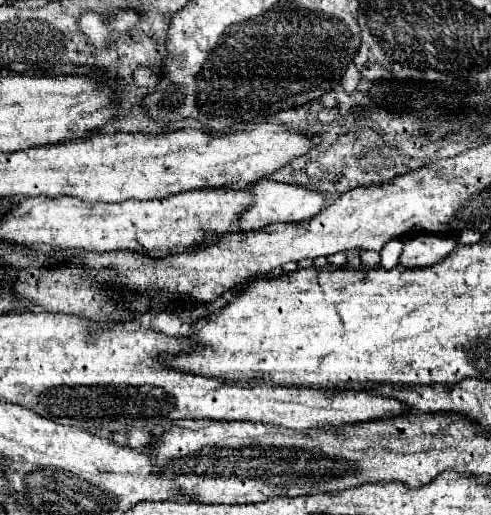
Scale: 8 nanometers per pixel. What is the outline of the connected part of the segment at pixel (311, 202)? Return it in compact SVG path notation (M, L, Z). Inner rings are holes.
M261 179L253 187L255 203L241 215L239 225L243 231L255 231L271 223L295 223L295 221L305 221L315 217L323 207L325 207L325 195L319 191L311 191L301 185L289 185L289 183L277 183L277 181L267 181Z

